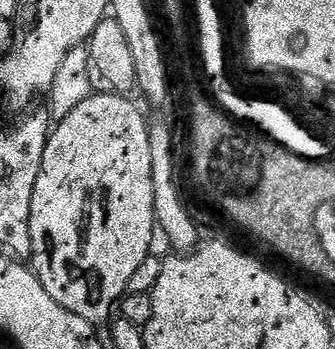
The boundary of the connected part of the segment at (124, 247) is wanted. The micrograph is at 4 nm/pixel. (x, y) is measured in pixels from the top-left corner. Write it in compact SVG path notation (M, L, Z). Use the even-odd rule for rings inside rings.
M113 91L93 92L86 99L86 103L78 103L66 119L62 119L49 132L48 142L44 148L44 154L40 160L38 171L38 183L34 183L34 199L30 203L30 243L32 244L32 255L30 268L36 277L46 287L46 295L58 303L58 307L66 307L66 311L74 311L82 319L90 324L99 326L100 317L108 313L108 309L115 310L121 297L128 293L128 284L134 271L138 271L142 259L146 259L153 252L152 232L157 232L156 212L154 211L154 179L152 178L152 160L150 159L150 135L148 134L149 122L144 122L140 109L127 96Z

